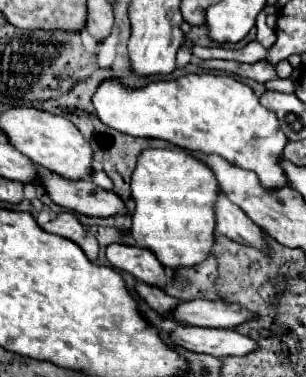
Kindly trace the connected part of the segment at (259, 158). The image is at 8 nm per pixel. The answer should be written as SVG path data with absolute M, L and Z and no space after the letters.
M188 74L174 82L154 82L142 90L130 90L120 80L106 80L92 98L98 118L128 136L158 138L178 148L218 154L232 166L258 174L262 188L278 190L288 186L280 166L288 138L280 130L276 114L264 108L250 86L232 76Z

